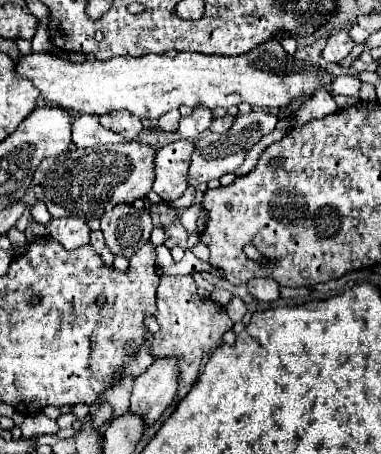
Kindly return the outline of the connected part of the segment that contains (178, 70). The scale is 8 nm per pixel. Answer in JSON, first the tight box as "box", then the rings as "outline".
{"box":[16,41,334,119],"outline":[[[266,41],[250,49],[250,53],[236,57],[202,55],[202,53],[178,53],[176,59],[166,55],[142,55],[142,57],[114,57],[108,61],[84,61],[72,63],[52,53],[20,55],[16,61],[16,73],[30,79],[46,101],[52,101],[64,109],[74,109],[90,115],[104,115],[116,109],[128,109],[140,119],[158,119],[170,109],[180,105],[188,107],[232,107],[250,103],[264,109],[282,109],[292,101],[310,99],[316,89],[330,87],[334,75],[322,67],[308,65],[294,55],[288,55],[280,41]]]}

